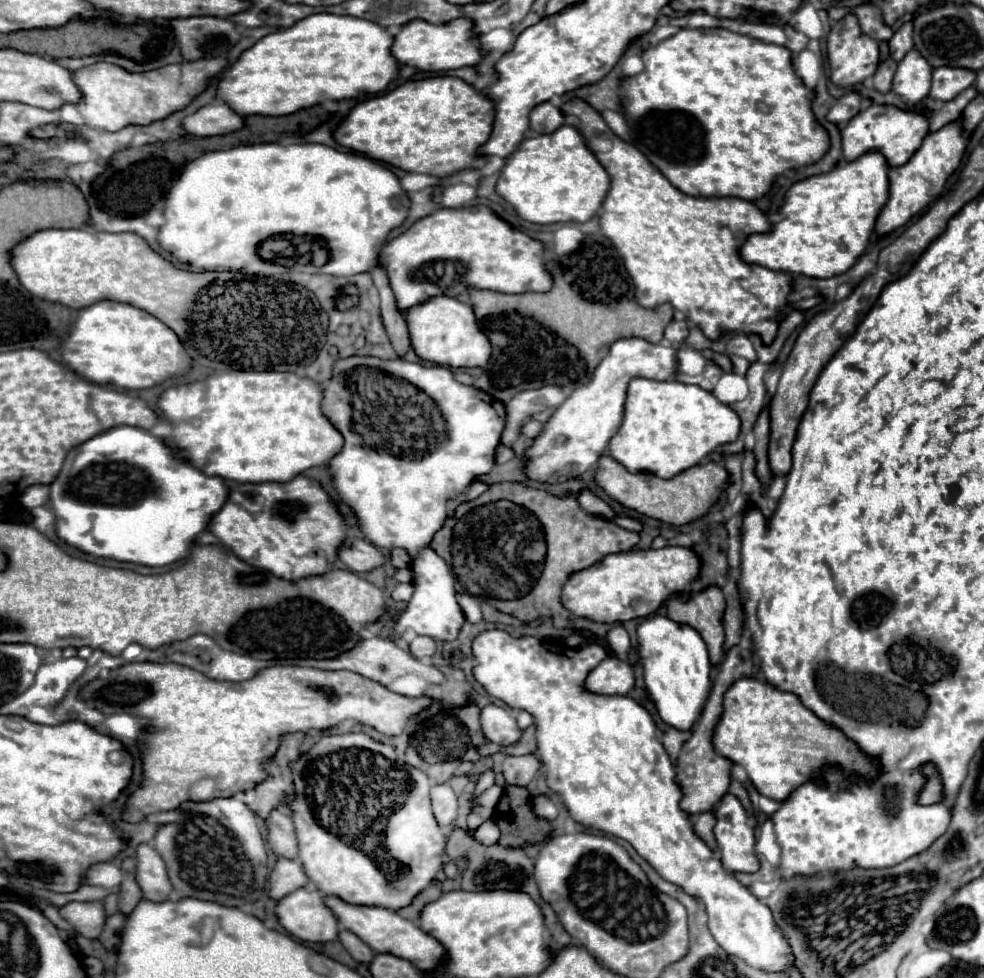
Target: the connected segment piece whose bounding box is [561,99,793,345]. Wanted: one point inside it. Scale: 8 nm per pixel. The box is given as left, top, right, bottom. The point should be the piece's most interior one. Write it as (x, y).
(682, 250)

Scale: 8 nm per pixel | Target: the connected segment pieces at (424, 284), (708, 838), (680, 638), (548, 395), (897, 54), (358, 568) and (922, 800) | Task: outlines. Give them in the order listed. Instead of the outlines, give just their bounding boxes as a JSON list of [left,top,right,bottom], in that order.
[[381,205,553,311],[693,811,719,853],[637,615,711,731],[501,387,565,447],[889,23,913,61],[339,537,387,573],[917,763,945,805]]

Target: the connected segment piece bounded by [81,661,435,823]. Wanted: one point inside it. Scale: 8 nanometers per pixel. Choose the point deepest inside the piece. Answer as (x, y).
(214, 736)

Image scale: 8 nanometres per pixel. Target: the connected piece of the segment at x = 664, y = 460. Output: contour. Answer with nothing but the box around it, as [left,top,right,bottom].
[609,379,739,479]

